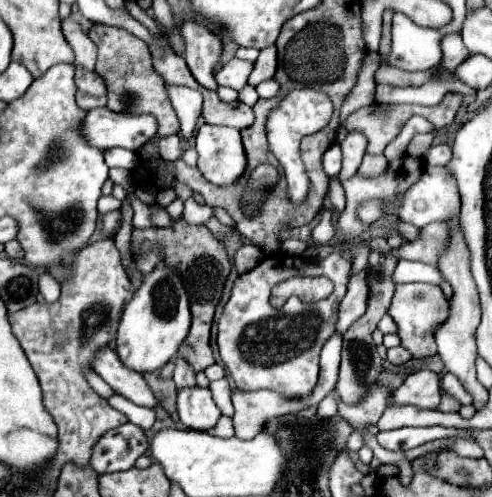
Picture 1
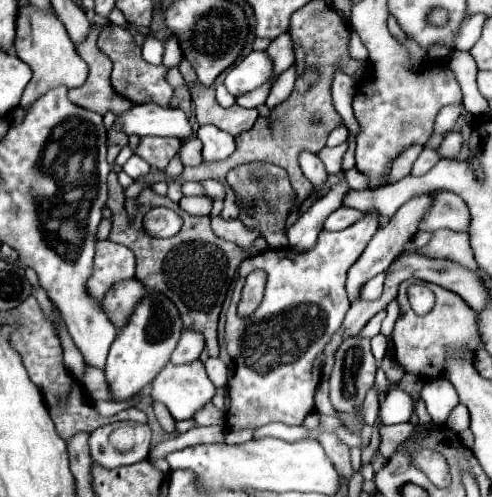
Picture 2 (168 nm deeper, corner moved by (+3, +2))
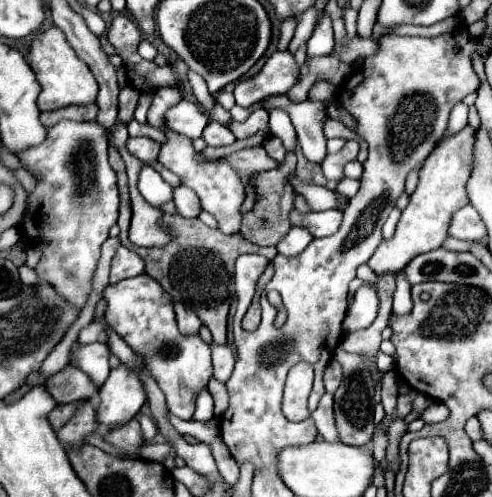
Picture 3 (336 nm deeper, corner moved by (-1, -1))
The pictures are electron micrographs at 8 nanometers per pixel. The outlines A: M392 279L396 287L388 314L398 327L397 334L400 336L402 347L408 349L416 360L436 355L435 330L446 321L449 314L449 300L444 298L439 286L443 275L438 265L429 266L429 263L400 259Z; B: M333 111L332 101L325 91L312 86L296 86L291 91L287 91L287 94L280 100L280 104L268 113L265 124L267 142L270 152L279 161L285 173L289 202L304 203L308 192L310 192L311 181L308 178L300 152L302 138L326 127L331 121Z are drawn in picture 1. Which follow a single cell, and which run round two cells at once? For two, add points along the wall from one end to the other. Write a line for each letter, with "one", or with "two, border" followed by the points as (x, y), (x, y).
A: two, border (396, 284), (404, 281), (425, 281), (438, 286)
B: one

